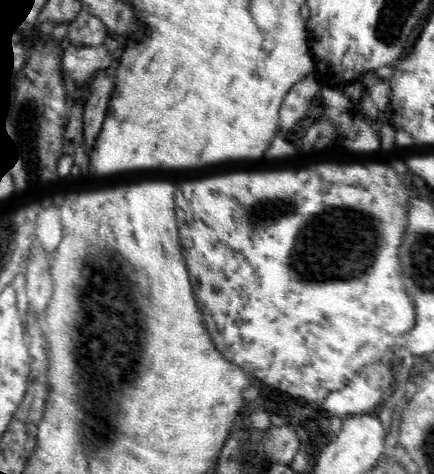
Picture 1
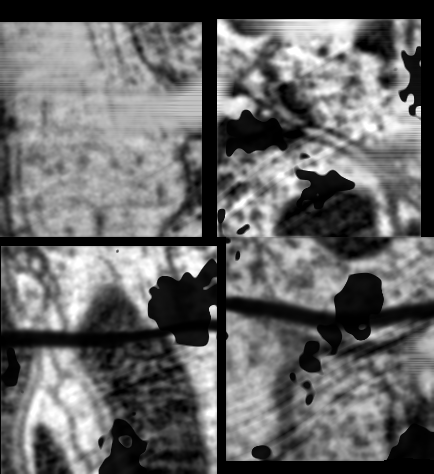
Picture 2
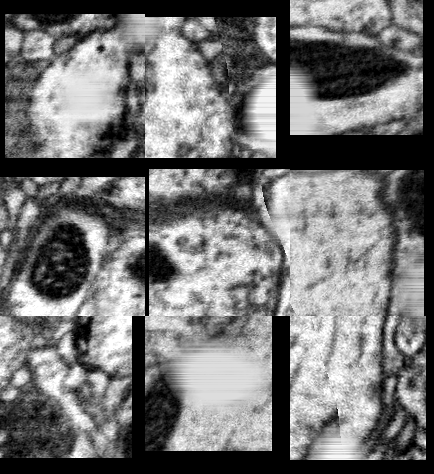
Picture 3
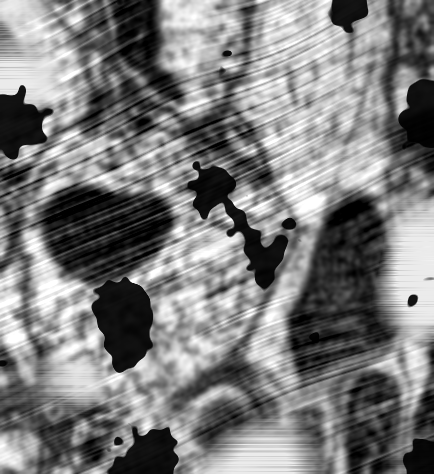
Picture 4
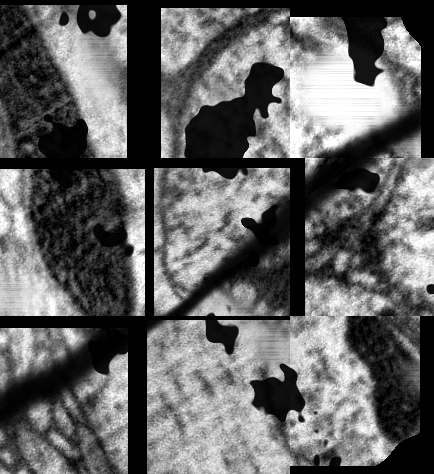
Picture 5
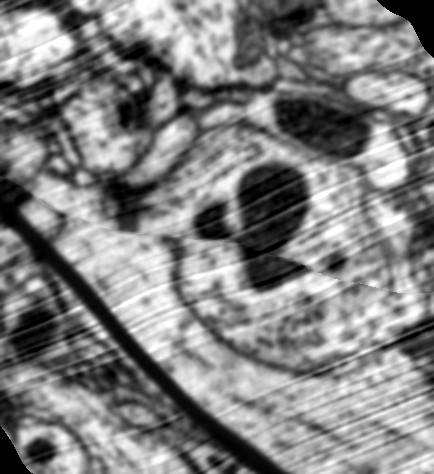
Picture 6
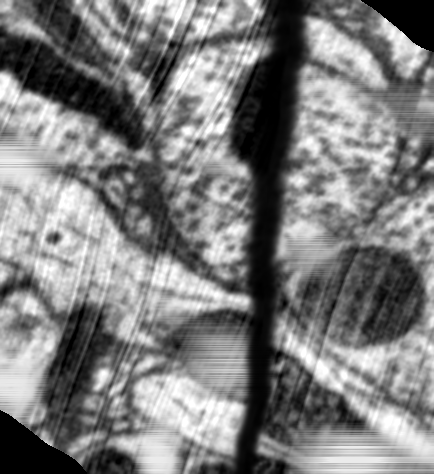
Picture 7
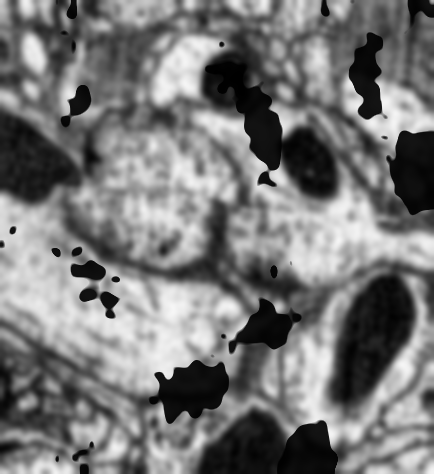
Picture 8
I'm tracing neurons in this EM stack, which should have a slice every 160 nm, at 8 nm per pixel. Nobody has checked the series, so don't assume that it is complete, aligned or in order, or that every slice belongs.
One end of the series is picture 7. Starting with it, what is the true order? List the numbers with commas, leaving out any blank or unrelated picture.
7, 4, 5, 2, 1, 6, 3, 8

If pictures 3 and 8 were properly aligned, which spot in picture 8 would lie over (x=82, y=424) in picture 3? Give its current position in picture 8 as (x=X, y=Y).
(x=43, y=87)

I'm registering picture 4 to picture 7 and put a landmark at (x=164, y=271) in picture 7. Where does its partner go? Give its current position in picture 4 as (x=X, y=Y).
(x=294, y=180)

